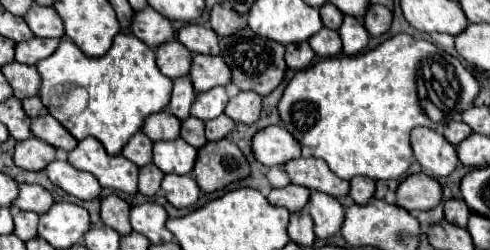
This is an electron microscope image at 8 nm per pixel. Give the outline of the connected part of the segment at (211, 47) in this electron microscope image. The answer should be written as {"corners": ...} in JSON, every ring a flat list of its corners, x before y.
{"corners":[[186,24,176,36,192,54,218,54,218,36,212,28,200,24]]}

